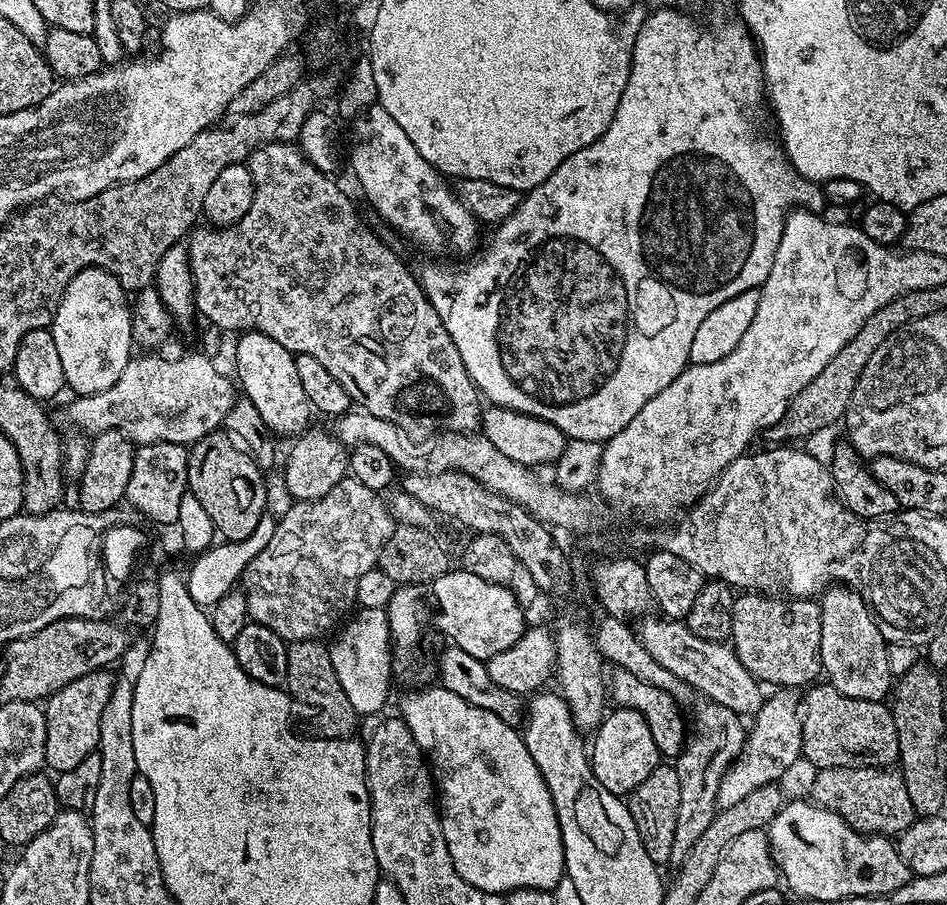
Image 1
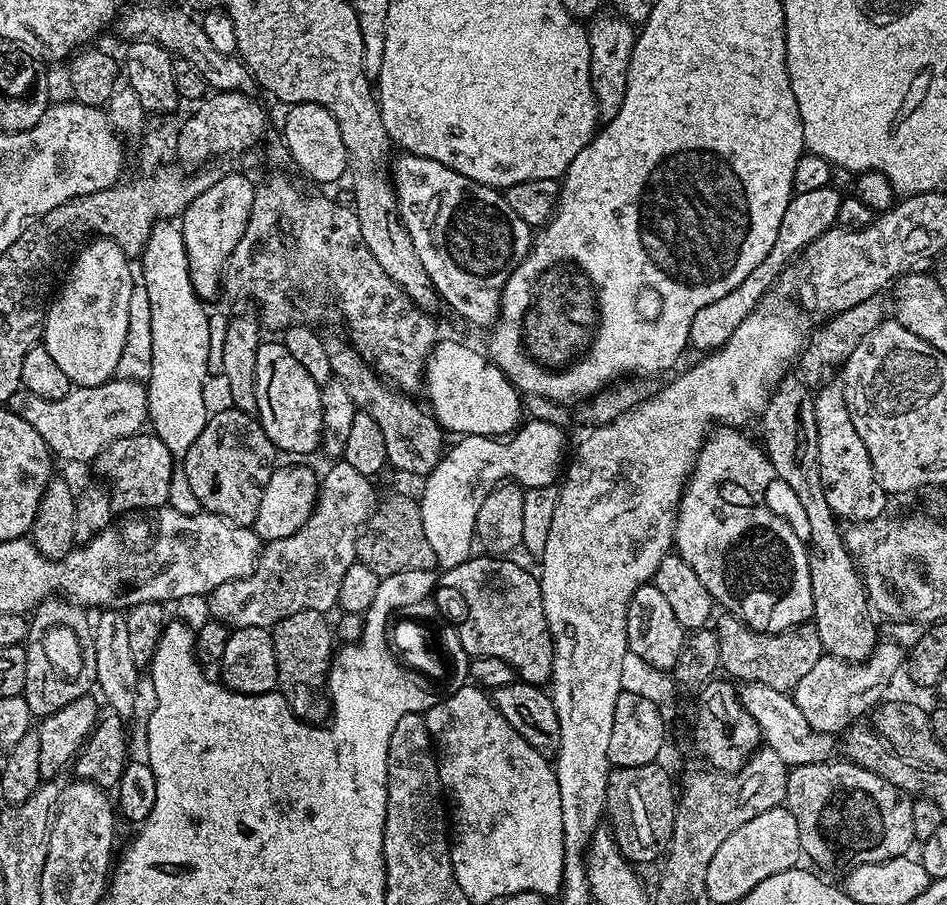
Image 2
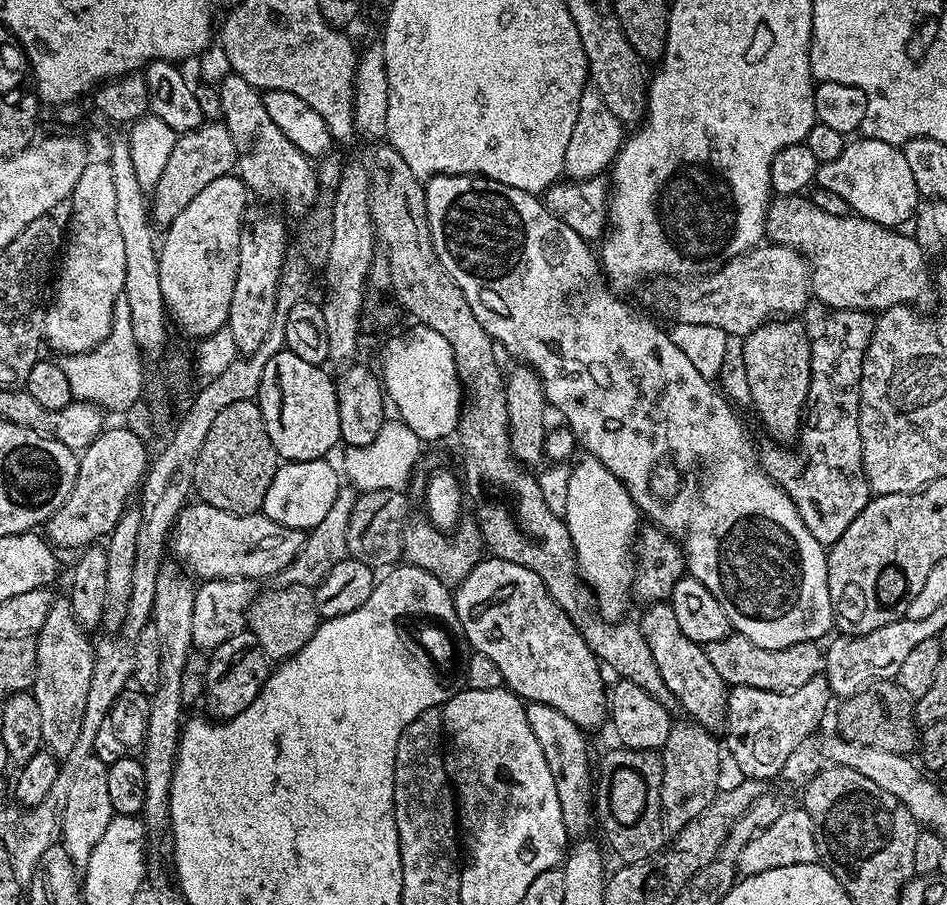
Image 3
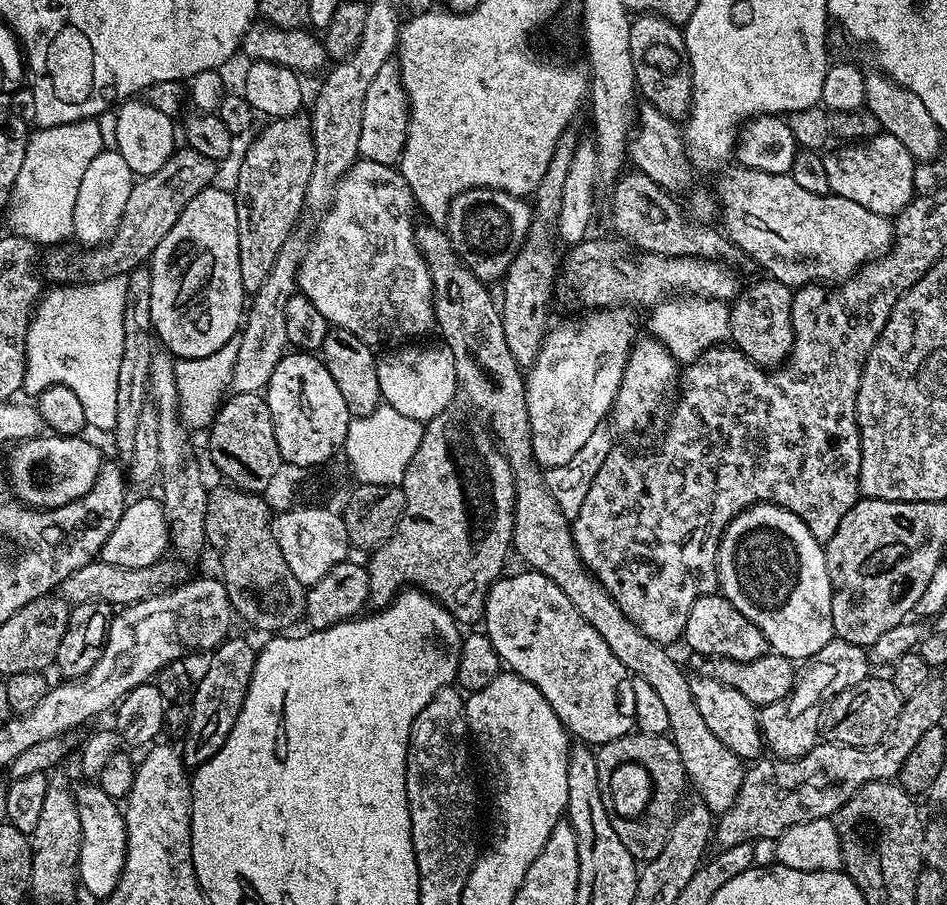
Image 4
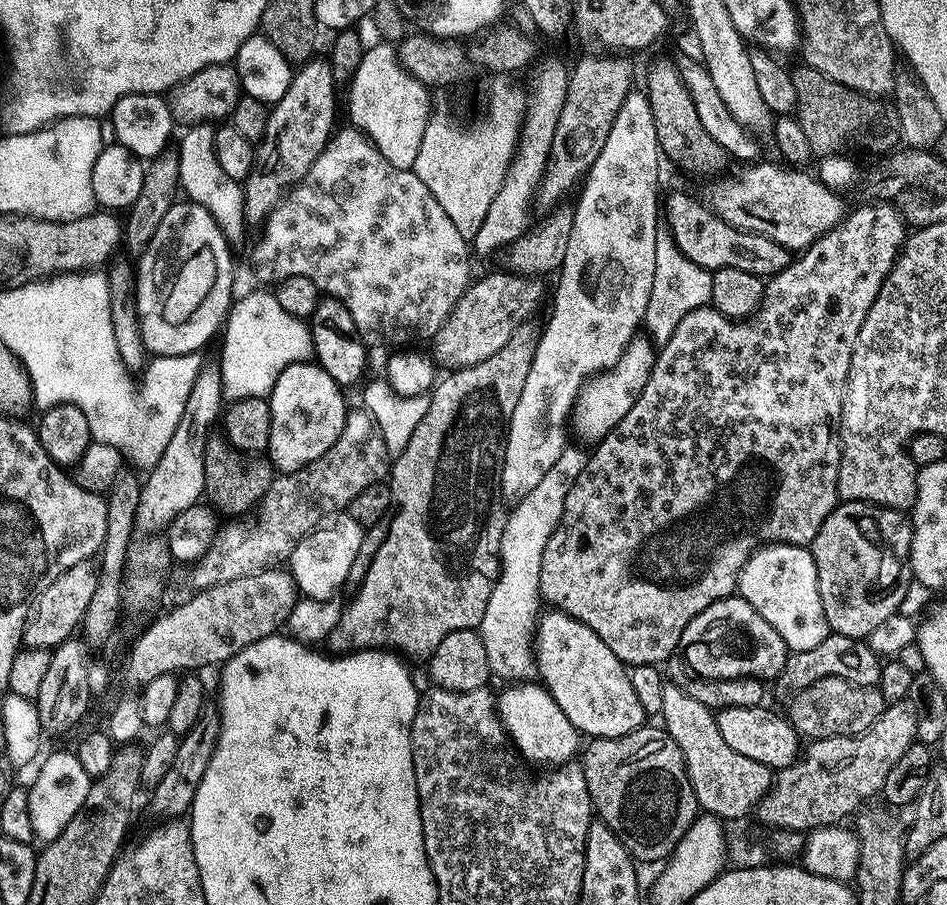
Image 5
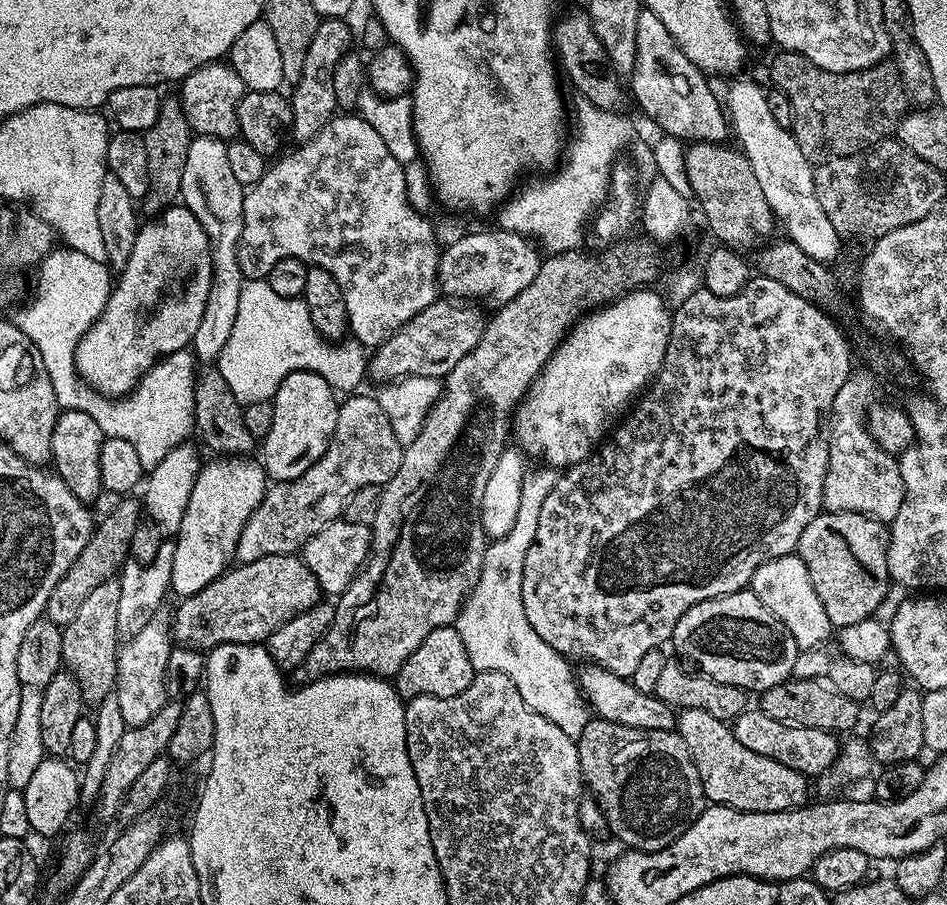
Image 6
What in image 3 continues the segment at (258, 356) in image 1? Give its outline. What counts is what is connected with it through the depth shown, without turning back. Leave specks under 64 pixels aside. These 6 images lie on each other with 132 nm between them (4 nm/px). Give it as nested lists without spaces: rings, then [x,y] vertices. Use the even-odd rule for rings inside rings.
[[[283,350],[270,358],[262,372],[258,403],[266,422],[266,434],[270,434],[270,442],[274,442],[274,450],[281,461],[318,460],[327,457],[327,452],[341,443],[336,385],[333,377],[328,377],[324,371],[321,365],[311,364],[298,358],[298,354]]]

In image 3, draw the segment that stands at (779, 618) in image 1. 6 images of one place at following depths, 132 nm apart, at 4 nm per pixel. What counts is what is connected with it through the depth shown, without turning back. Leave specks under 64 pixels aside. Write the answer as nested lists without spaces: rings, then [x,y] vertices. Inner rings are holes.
[[[729,634],[718,642],[703,645],[706,658],[710,658],[710,666],[718,670],[724,683],[736,687],[753,687],[759,690],[788,693],[798,690],[814,676],[821,675],[825,667],[825,653],[817,641],[798,642],[794,646],[786,646],[778,650],[766,650],[750,638],[739,634]]]

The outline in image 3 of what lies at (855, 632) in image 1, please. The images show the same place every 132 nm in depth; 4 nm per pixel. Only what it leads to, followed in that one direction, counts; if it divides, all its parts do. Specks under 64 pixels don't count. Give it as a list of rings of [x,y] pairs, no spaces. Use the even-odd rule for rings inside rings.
[[[773,318],[758,326],[750,335],[743,337],[742,344],[744,344],[744,380],[748,383],[752,404],[756,407],[765,430],[772,435],[771,439],[781,446],[791,445],[799,437],[802,421],[806,416],[812,357],[810,332],[808,336],[808,328],[800,318]]]

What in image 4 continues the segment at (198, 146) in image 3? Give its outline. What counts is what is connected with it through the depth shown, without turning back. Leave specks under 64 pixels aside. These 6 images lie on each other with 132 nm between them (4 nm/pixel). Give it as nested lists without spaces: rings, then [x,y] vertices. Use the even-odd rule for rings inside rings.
[[[187,146],[174,151],[160,170],[149,176],[141,176],[130,190],[130,199],[126,201],[126,210],[122,210],[122,218],[114,230],[114,234],[106,244],[85,247],[84,252],[76,256],[68,256],[67,247],[56,246],[52,252],[43,257],[42,272],[57,285],[64,286],[69,282],[80,281],[86,284],[102,282],[114,275],[128,275],[134,269],[147,265],[152,259],[152,252],[170,234],[174,222],[190,206],[190,202],[203,188],[209,187],[216,176],[217,161],[206,158],[206,154],[198,154]]]

